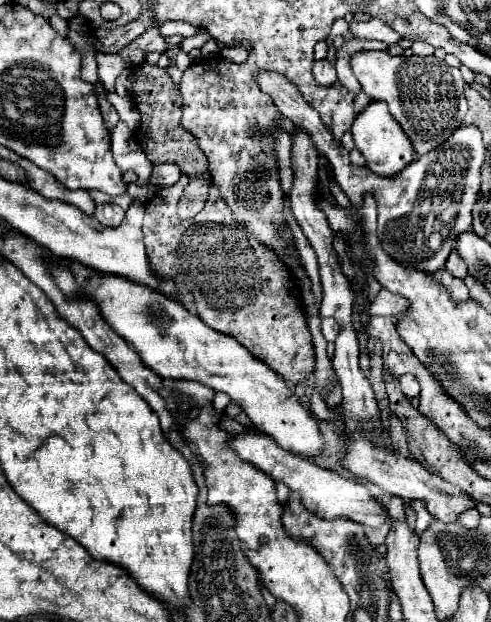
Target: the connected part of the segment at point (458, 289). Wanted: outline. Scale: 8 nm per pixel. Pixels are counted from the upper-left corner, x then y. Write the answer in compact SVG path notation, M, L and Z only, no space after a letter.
M440 269L438 273L440 273L440 281L442 281L442 285L446 287L446 291L450 293L452 301L456 301L456 303L462 303L462 301L470 299L470 295L468 295L468 289L466 289L466 285L464 285L464 281L462 281L462 279L456 279L456 277L448 275L444 269Z

